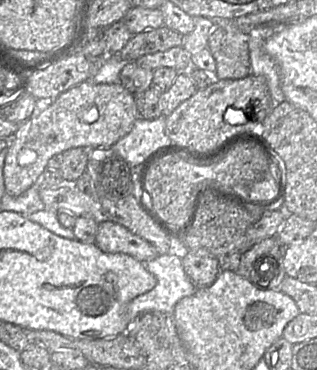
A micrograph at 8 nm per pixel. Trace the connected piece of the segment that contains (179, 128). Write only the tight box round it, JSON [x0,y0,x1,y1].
[165,74,274,153]

